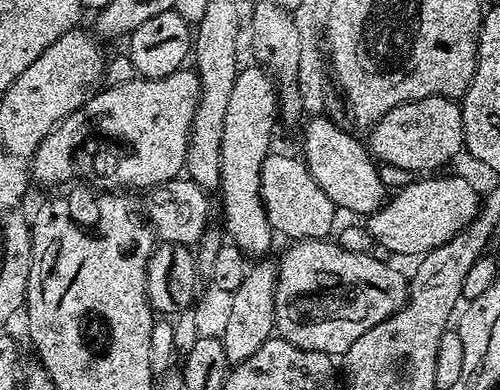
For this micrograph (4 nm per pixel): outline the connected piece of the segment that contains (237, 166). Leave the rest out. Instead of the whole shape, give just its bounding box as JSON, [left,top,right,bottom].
[218,68,278,259]

